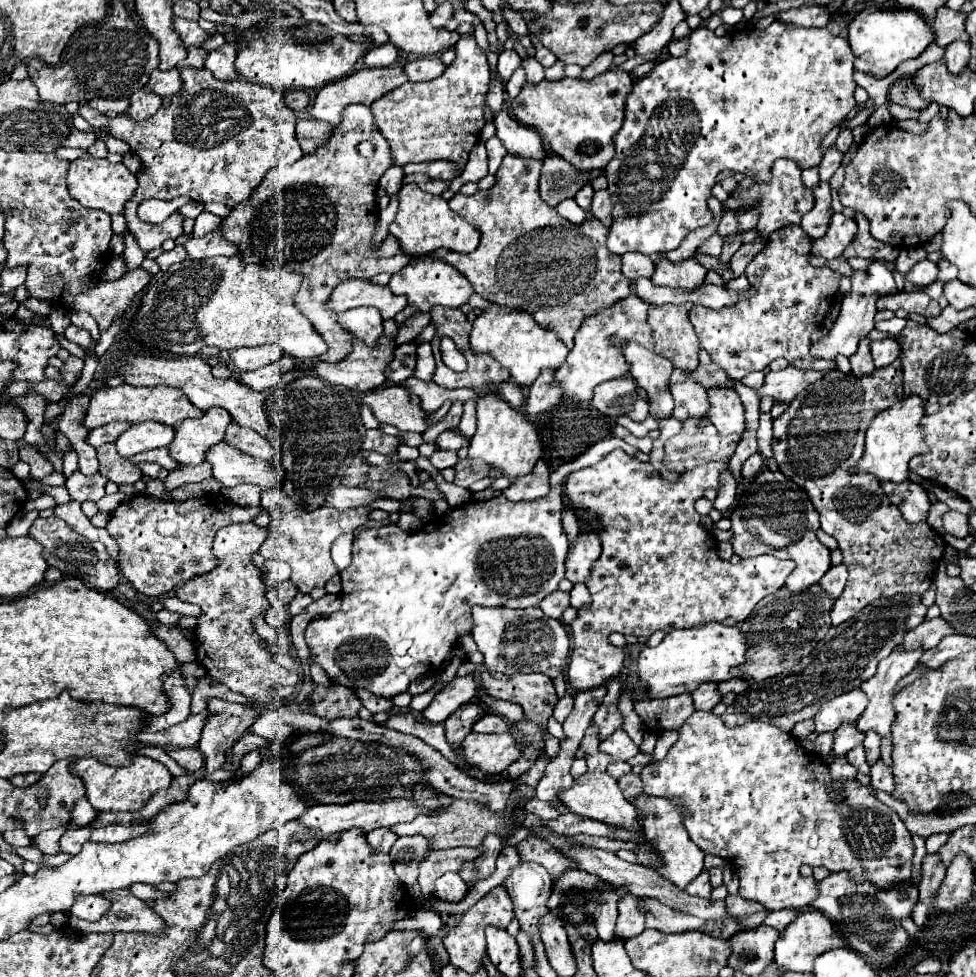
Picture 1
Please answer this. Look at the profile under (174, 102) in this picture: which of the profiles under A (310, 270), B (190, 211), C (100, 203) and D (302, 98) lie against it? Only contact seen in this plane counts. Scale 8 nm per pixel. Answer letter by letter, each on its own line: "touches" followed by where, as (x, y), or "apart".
A: touches (264, 176)
B: touches (198, 201)
C: touches (132, 194)
D: touches (287, 105)

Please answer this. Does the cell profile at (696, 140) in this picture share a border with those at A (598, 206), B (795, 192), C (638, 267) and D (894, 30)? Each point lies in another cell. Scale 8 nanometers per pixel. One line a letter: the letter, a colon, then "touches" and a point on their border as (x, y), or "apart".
A: touches (610, 208)
B: touches (774, 162)
C: touches (639, 252)
D: touches (850, 49)

